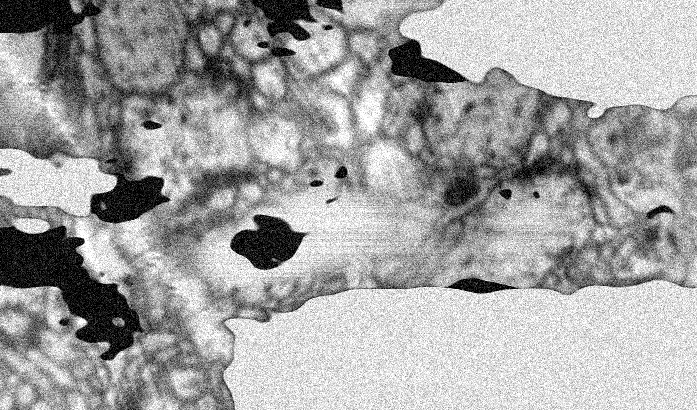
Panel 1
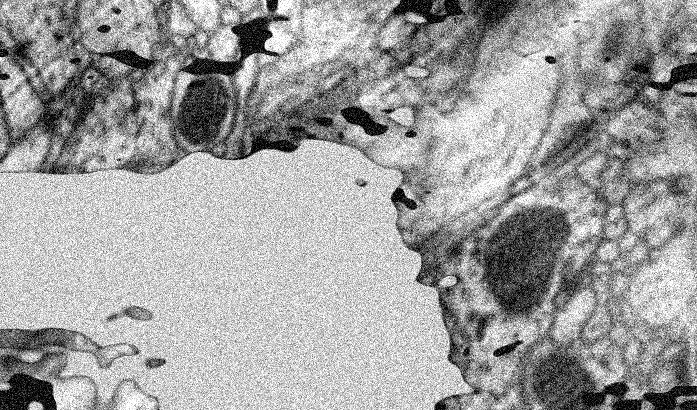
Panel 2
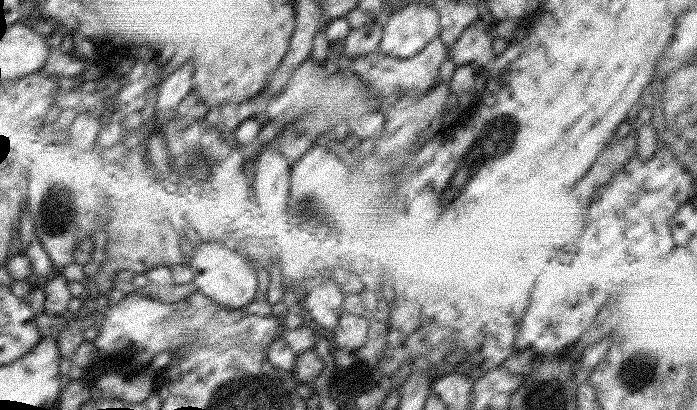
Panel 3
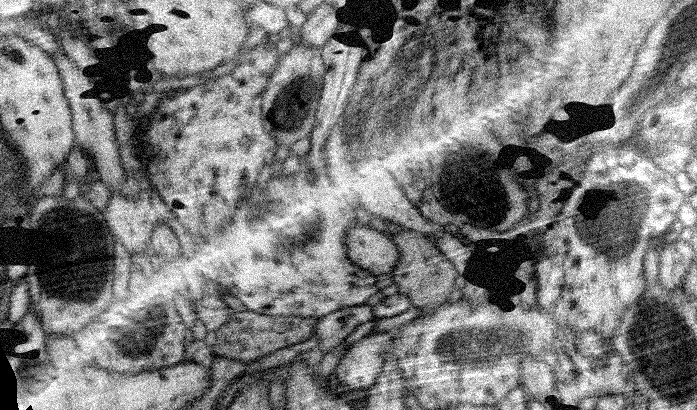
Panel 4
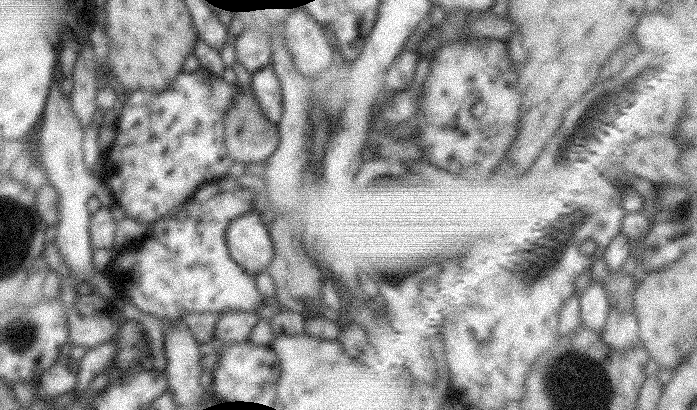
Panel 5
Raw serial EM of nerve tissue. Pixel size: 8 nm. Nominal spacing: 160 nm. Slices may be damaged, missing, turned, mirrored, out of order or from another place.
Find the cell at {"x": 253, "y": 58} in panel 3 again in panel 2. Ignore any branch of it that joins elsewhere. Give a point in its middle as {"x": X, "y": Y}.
{"x": 117, "y": 21}

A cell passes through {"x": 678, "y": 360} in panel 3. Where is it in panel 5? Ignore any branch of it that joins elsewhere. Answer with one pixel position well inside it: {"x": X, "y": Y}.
{"x": 587, "y": 395}

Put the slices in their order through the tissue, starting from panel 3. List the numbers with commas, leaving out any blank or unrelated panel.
3, 1, 5, 4, 2

